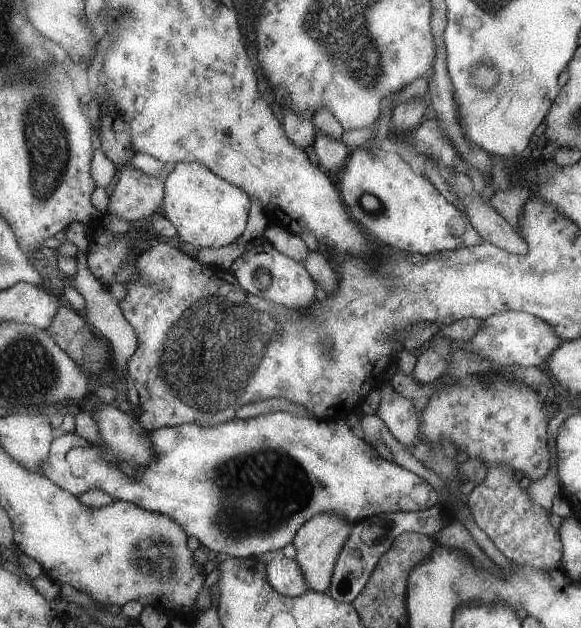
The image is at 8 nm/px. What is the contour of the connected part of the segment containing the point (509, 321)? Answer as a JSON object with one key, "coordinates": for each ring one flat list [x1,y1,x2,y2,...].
{"coordinates":[[505,311,482,320,481,327,473,337,466,340,465,350,473,352,485,362,493,362,498,370,511,366,537,367,560,348,560,336,544,319,519,311]]}

